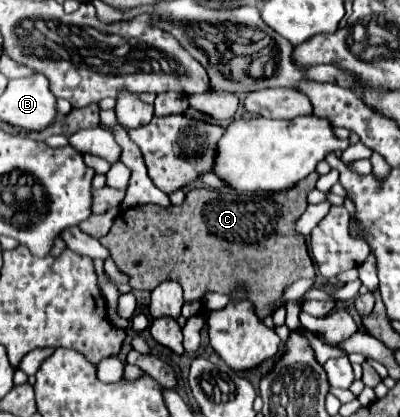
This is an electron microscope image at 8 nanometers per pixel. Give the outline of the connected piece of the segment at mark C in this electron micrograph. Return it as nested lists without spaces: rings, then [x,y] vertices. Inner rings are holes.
[[[318,172],[308,174],[294,188],[284,192],[268,194],[238,194],[238,192],[216,192],[210,188],[190,188],[182,206],[162,208],[158,204],[144,204],[128,208],[118,214],[112,230],[100,238],[100,242],[114,256],[116,266],[130,276],[134,290],[152,292],[160,282],[174,280],[184,288],[186,302],[202,300],[204,292],[214,290],[220,294],[246,296],[254,302],[256,314],[266,318],[272,314],[276,302],[284,296],[286,288],[298,278],[314,278],[314,266],[308,256],[306,238],[296,232],[296,222],[308,206],[308,192],[316,188]],[[244,284],[246,292],[236,292],[236,286]]]

